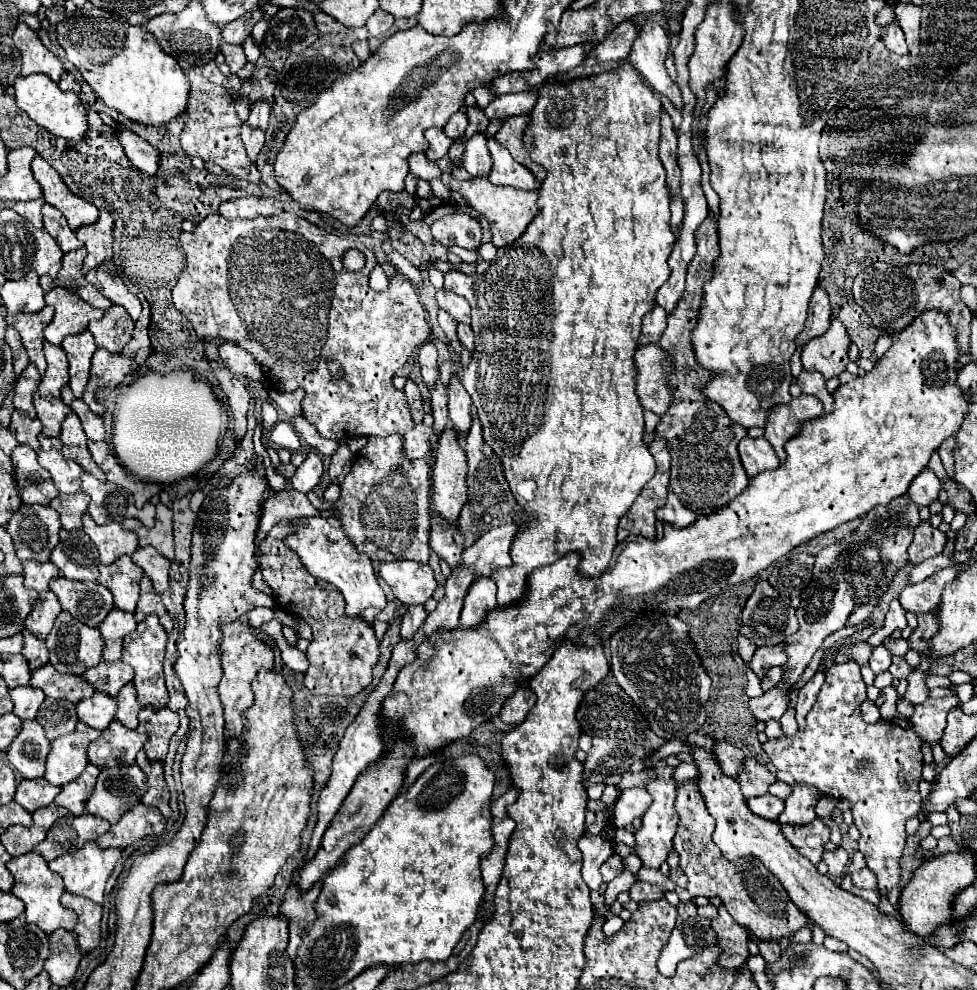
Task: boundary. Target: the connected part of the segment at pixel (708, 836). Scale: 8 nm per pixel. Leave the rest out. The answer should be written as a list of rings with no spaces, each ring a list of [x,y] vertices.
[[[686,782],[678,788],[676,812],[680,814],[680,824],[678,824],[678,832],[674,836],[674,850],[680,854],[680,868],[688,876],[688,892],[692,896],[706,896],[706,898],[718,896],[722,900],[722,904],[726,906],[726,910],[730,912],[730,916],[740,926],[744,926],[752,936],[756,936],[758,940],[764,940],[764,942],[780,942],[782,938],[792,938],[800,928],[808,926],[808,918],[792,904],[792,900],[788,900],[780,882],[772,880],[772,876],[768,876],[768,870],[760,862],[756,862],[756,860],[736,860],[736,862],[724,860],[724,856],[720,854],[720,850],[716,848],[716,844],[712,840],[714,818],[708,814],[704,800],[698,794],[696,782]]]

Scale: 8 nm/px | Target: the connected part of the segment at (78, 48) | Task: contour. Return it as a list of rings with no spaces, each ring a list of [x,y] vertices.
[[[86,2],[56,26],[58,44],[102,102],[132,122],[144,126],[166,126],[186,112],[190,102],[190,80],[178,62],[166,54],[144,26],[130,26],[122,16]]]

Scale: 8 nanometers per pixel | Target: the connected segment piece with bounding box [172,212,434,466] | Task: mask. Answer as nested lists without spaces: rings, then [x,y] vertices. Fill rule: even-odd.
[[[218,212],[214,214],[208,214],[196,228],[194,232],[182,232],[180,234],[180,242],[182,242],[182,248],[186,252],[186,266],[184,266],[184,276],[180,276],[176,280],[176,286],[172,288],[172,302],[176,302],[176,308],[192,322],[196,334],[200,338],[222,338],[222,340],[228,340],[228,342],[236,342],[238,346],[242,346],[246,352],[250,352],[256,362],[260,362],[262,370],[264,370],[264,376],[270,384],[270,388],[278,390],[278,392],[294,392],[296,388],[302,388],[306,392],[304,400],[302,400],[302,414],[304,418],[316,426],[316,430],[320,432],[322,438],[328,438],[328,440],[346,440],[346,438],[352,438],[352,436],[390,436],[390,434],[402,434],[402,454],[408,458],[408,460],[416,460],[416,458],[426,458],[428,464],[432,466],[434,464],[434,450],[432,450],[432,444],[430,444],[430,434],[432,434],[432,428],[424,426],[424,424],[416,424],[412,420],[412,414],[410,414],[410,406],[408,406],[408,400],[404,396],[404,392],[396,390],[392,386],[392,378],[394,378],[394,372],[406,364],[406,360],[424,344],[424,340],[428,340],[430,336],[430,326],[426,322],[426,312],[422,308],[422,302],[420,302],[420,296],[416,292],[416,286],[402,274],[390,278],[390,286],[386,292],[374,292],[370,286],[368,286],[368,274],[372,272],[372,268],[376,266],[376,256],[370,248],[366,248],[360,240],[354,240],[354,238],[342,238],[342,236],[334,236],[330,232],[326,232],[324,228],[308,222],[306,218],[298,216],[298,214],[292,214],[292,212],[282,212],[282,214],[276,214],[276,216],[258,216],[254,220],[228,220],[224,216],[220,216]],[[350,248],[356,248],[356,250],[362,250],[366,254],[366,266],[364,270],[360,272],[348,272],[340,258],[346,250]],[[328,362],[338,362],[342,366],[342,376],[332,376],[328,372]]]

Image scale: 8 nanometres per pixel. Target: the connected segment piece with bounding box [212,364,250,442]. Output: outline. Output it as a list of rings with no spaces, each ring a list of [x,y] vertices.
[[[212,364],[212,370],[214,370],[216,378],[220,380],[222,392],[226,394],[230,414],[232,414],[232,432],[236,436],[236,442],[240,442],[247,429],[248,402],[250,402],[248,390],[246,390],[244,382],[238,376],[234,376],[230,370],[220,368],[216,364]]]

